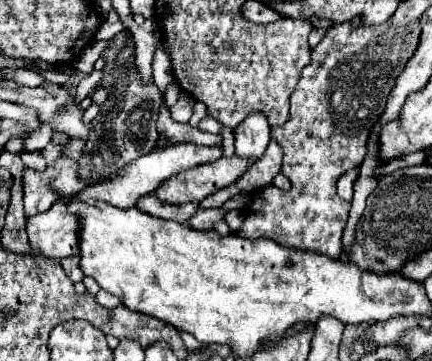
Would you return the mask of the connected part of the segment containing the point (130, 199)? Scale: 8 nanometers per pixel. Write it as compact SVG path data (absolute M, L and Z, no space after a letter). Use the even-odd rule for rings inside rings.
M174 144L168 148L154 148L150 154L140 156L132 162L132 166L118 174L114 180L104 182L104 184L96 184L96 186L86 186L82 192L78 192L80 200L102 200L108 202L112 206L120 206L120 208L128 208L134 206L138 196L150 194L154 192L154 188L158 188L158 184L162 184L162 180L168 180L174 172L180 172L182 168L192 168L198 164L206 164L208 160L218 160L222 156L222 148L218 146L198 146L198 144Z

